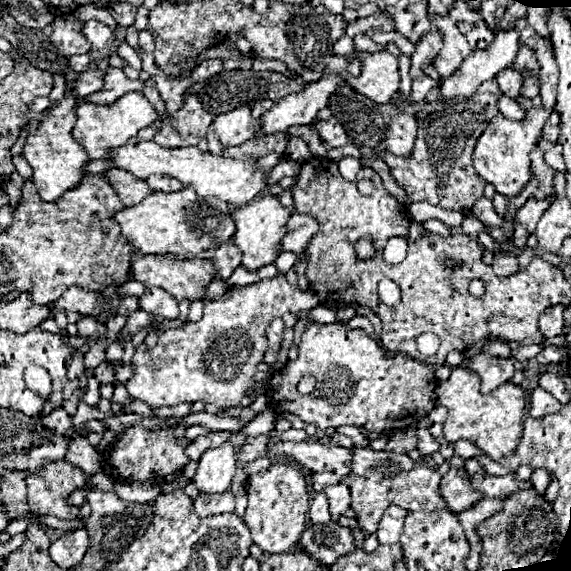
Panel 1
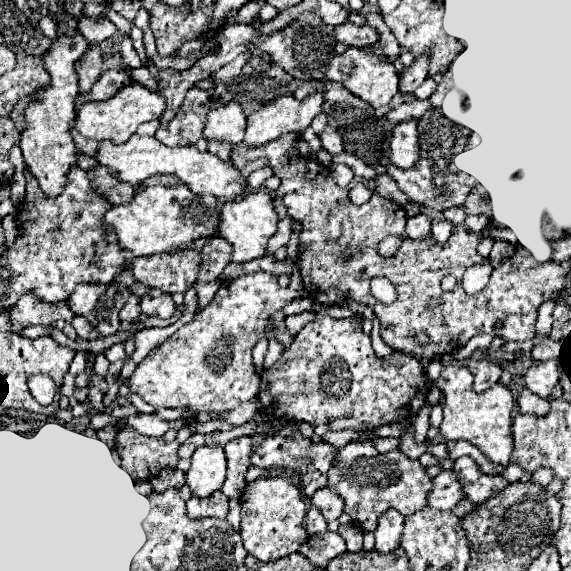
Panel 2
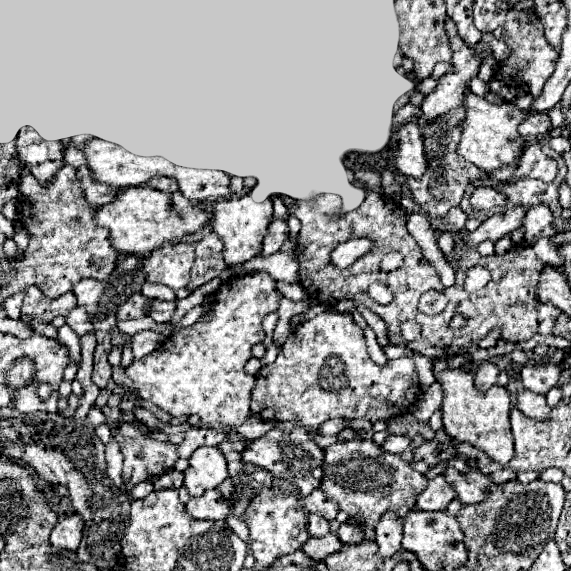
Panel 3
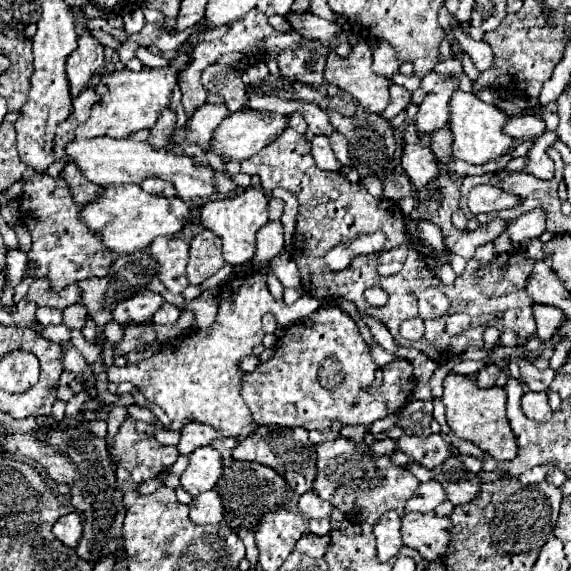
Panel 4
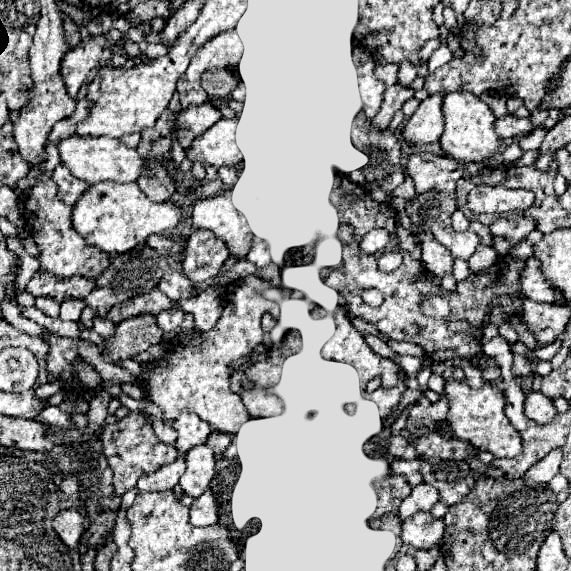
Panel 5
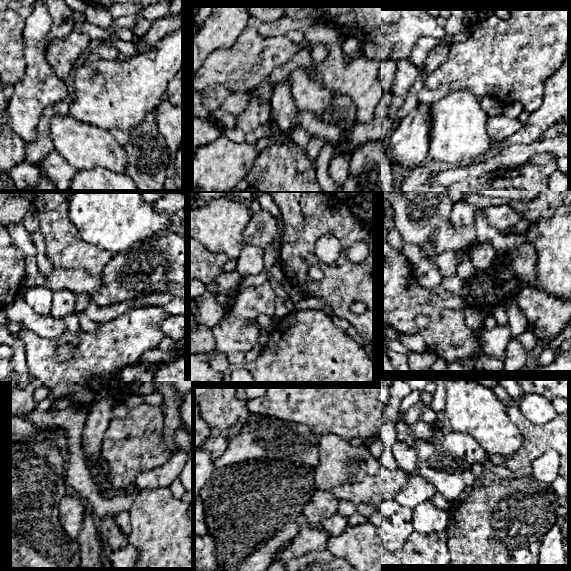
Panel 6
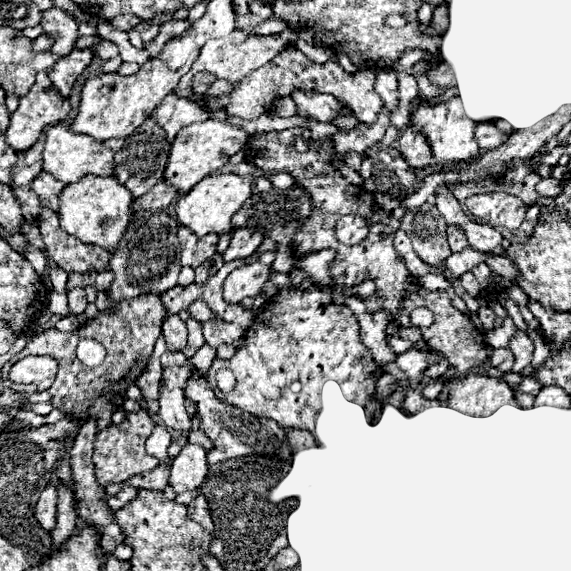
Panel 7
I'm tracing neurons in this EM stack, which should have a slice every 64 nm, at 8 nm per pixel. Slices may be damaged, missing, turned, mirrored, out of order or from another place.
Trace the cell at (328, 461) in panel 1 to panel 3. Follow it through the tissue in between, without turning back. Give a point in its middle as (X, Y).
(291, 455)

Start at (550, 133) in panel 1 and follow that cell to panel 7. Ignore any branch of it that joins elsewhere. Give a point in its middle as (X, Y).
(486, 135)

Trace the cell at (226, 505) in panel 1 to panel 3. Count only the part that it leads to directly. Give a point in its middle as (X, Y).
(212, 506)

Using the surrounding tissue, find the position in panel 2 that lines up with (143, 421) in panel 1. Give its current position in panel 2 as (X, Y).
(139, 421)

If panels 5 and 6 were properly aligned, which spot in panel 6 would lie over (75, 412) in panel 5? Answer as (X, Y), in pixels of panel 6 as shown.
(80, 408)

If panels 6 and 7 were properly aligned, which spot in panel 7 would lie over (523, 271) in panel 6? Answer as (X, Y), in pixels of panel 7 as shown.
(521, 283)

